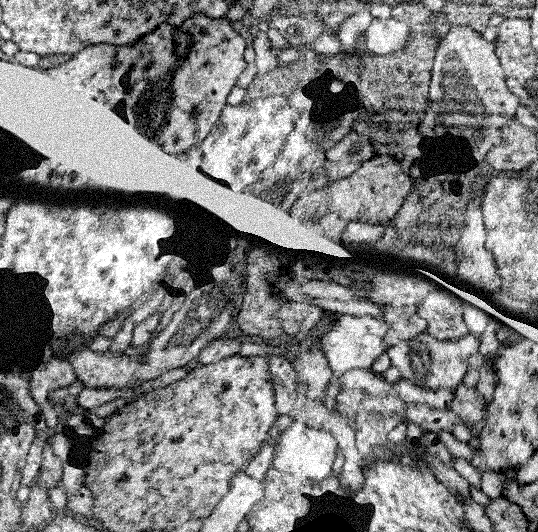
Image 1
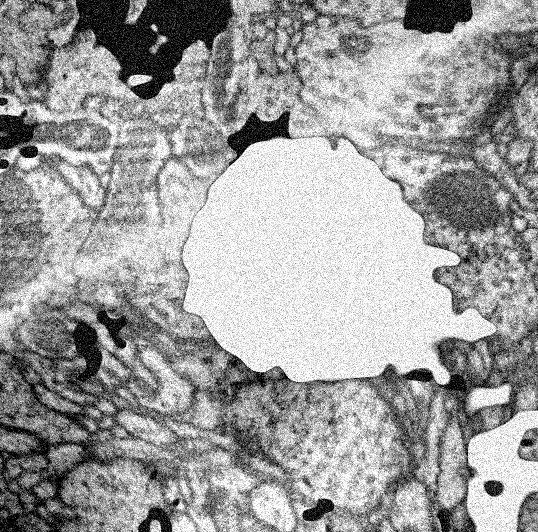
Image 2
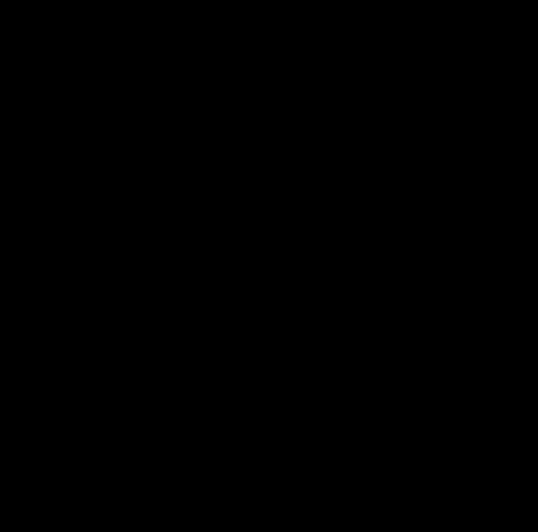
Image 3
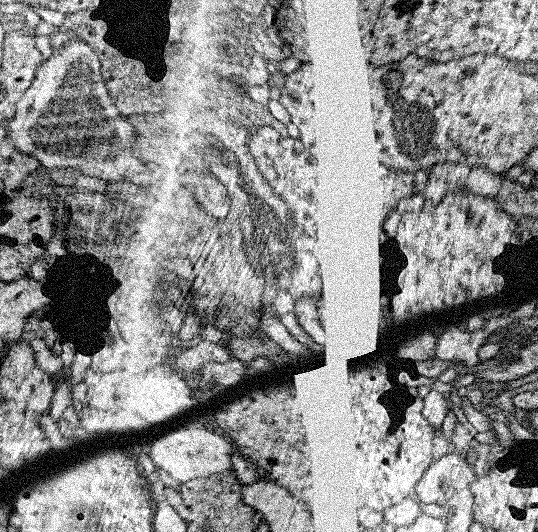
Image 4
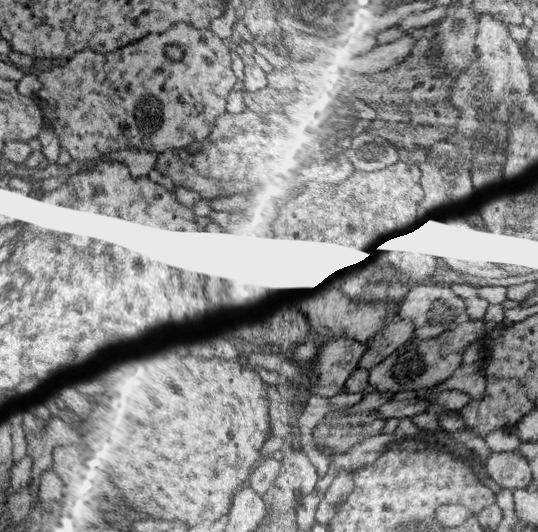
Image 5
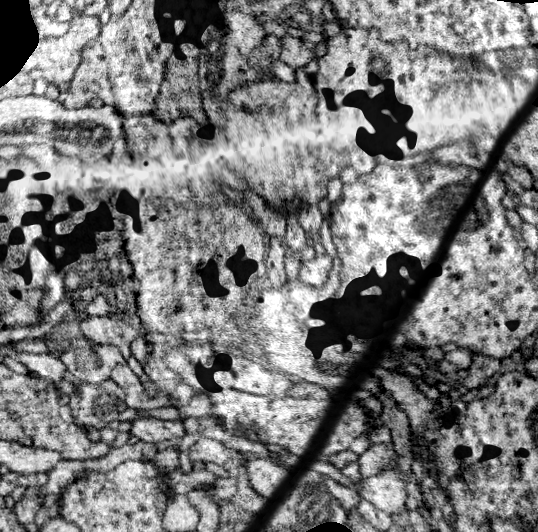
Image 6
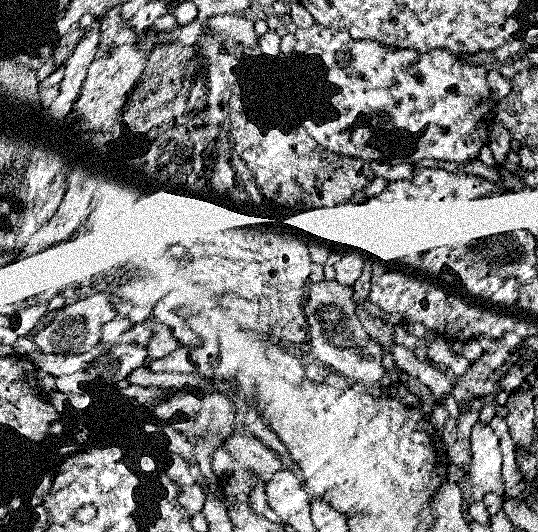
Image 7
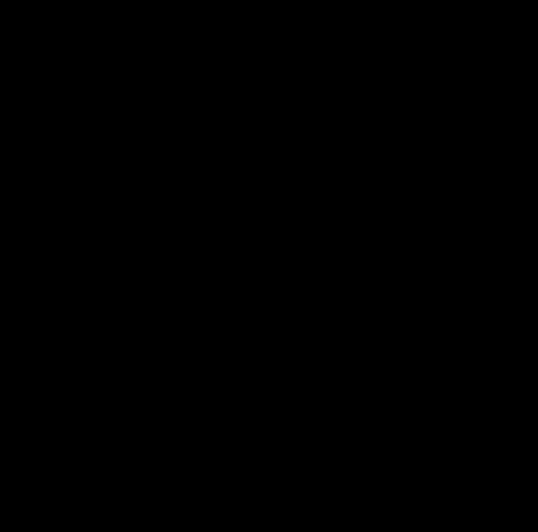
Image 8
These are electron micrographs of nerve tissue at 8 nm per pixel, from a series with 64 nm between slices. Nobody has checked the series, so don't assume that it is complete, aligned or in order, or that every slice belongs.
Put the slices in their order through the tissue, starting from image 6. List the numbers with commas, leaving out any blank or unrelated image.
6, 2, 7, 5, 1, 4

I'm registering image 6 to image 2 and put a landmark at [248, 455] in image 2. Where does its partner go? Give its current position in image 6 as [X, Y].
[251, 442]

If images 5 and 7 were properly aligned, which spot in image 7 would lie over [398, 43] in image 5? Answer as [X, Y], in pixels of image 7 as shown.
[155, 31]

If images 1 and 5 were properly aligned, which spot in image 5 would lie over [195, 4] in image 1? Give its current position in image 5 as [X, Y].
[180, 15]

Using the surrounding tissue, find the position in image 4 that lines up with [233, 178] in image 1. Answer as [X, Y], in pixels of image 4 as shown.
[286, 190]

